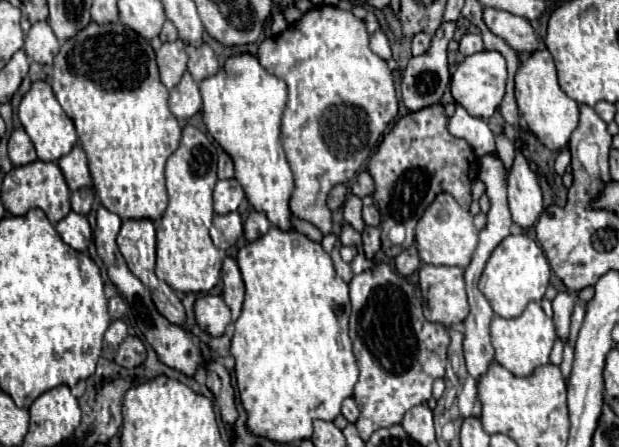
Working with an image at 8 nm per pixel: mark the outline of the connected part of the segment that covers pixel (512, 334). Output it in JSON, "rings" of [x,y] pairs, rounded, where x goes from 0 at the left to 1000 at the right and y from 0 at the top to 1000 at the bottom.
{"rings":[[[871,676],[851,680],[842,707],[816,716],[809,707],[800,707],[793,720],[793,765],[800,779],[800,805],[816,819],[832,841],[855,841],[868,819],[887,814],[887,792],[897,765],[897,734],[890,711],[880,707]]]}

